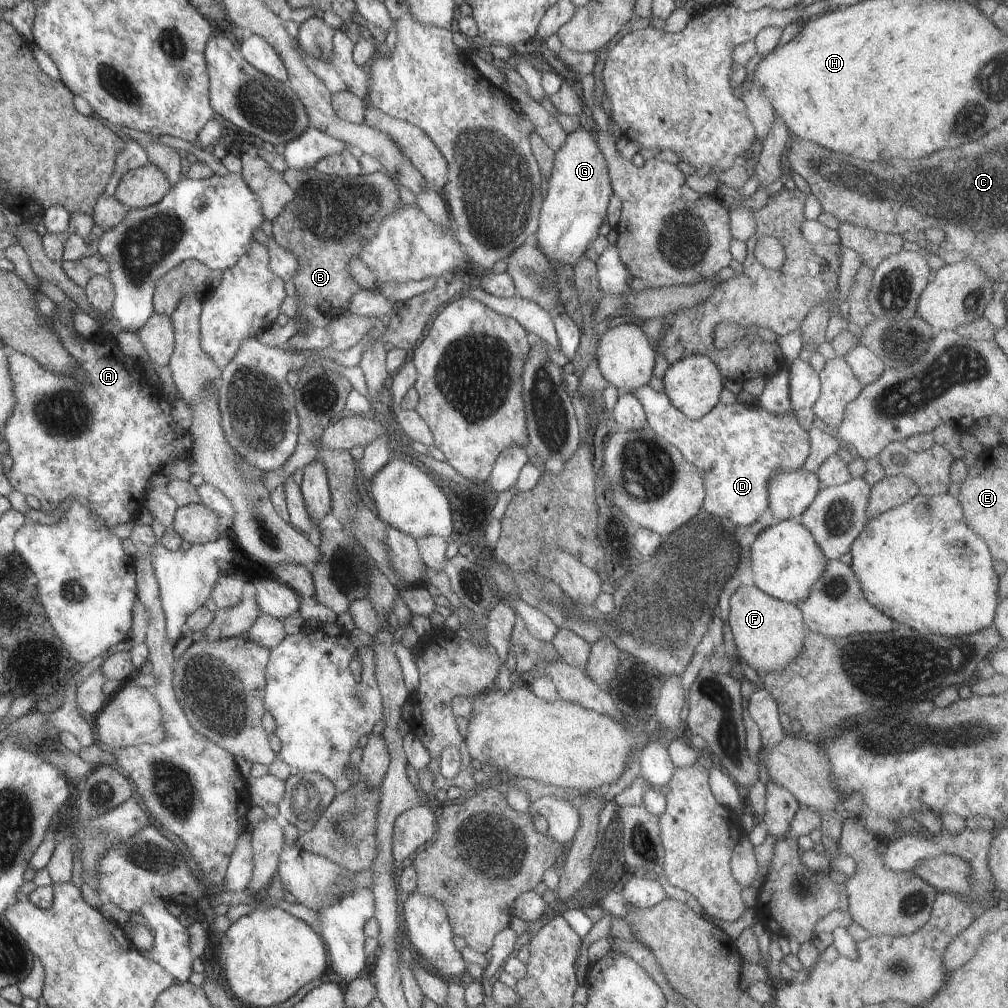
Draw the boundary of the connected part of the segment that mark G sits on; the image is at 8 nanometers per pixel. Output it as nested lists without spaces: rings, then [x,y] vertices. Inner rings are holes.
[[[578,126],[575,131],[566,134],[566,140],[555,153],[554,166],[547,182],[549,188],[541,205],[539,228],[532,243],[540,248],[550,268],[556,271],[556,266],[562,264],[576,266],[592,240],[599,236],[602,224],[607,222],[607,209],[613,196],[612,180],[608,162],[592,132]]]

